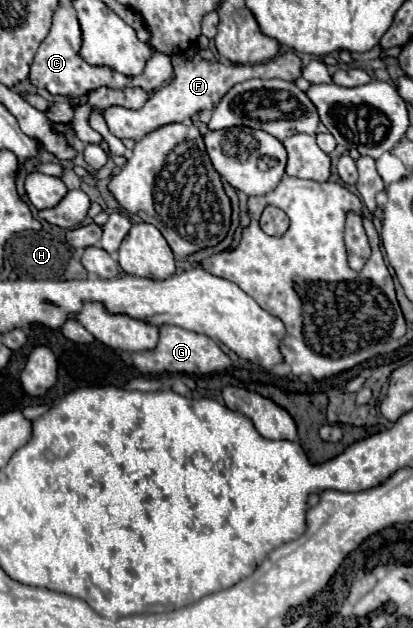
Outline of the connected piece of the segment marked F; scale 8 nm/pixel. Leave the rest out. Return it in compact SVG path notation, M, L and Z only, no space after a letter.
M294 51L282 53L268 63L256 63L256 65L226 65L220 61L194 63L194 61L182 61L180 57L172 57L172 63L174 63L174 79L170 83L166 83L164 87L160 87L158 91L154 91L150 95L148 103L140 111L128 111L124 107L110 107L108 111L104 111L104 119L106 119L106 125L112 135L116 135L118 139L132 137L132 139L140 141L142 137L156 131L158 127L164 127L170 123L188 123L192 119L192 115L204 111L204 109L214 109L218 105L218 101L236 83L246 81L246 79L278 77L284 81L296 81L298 77L302 77L302 59Z

